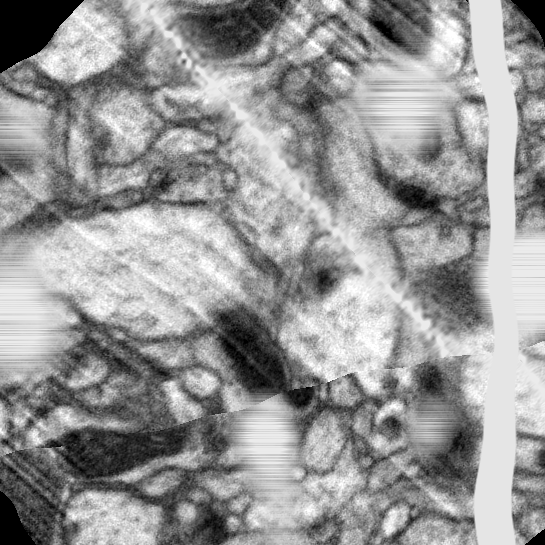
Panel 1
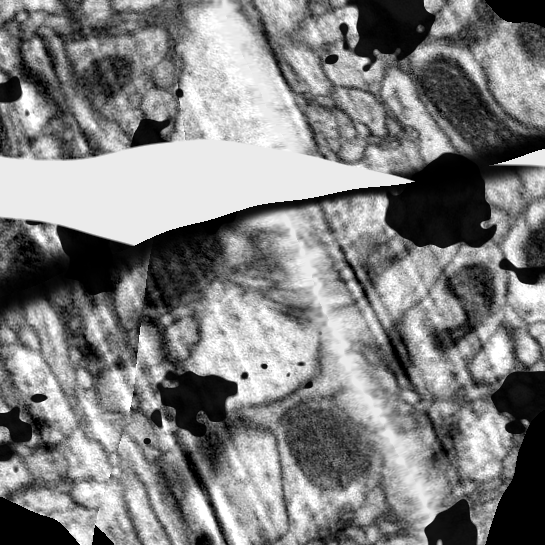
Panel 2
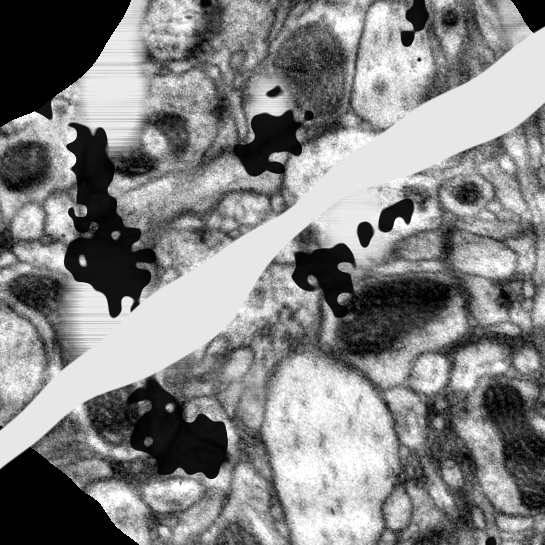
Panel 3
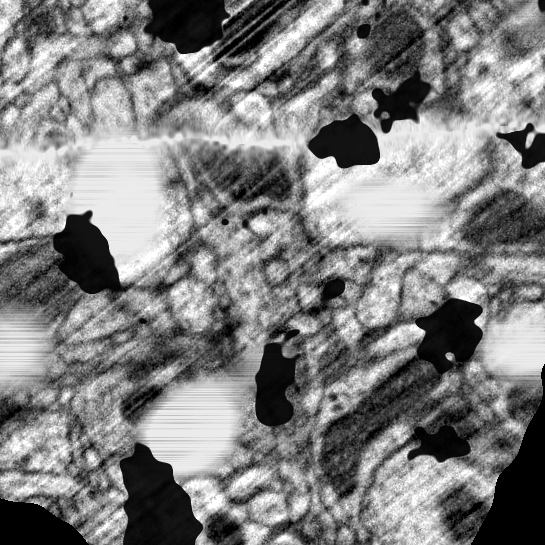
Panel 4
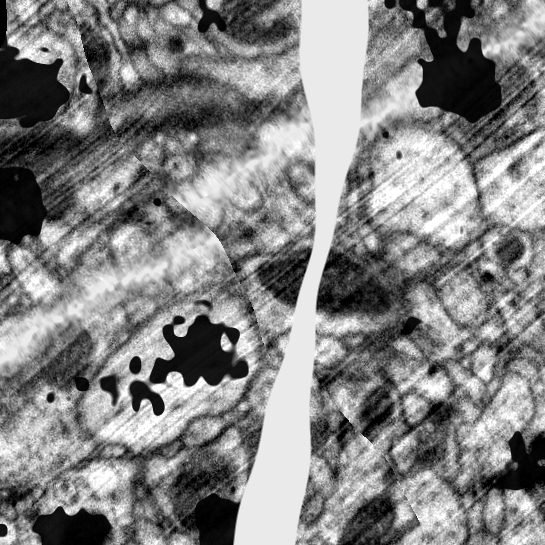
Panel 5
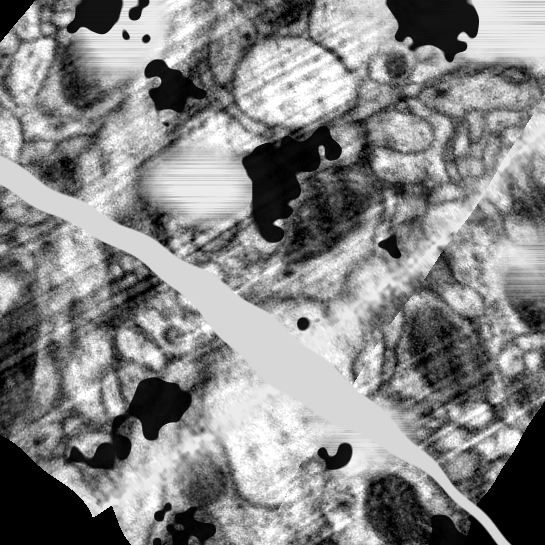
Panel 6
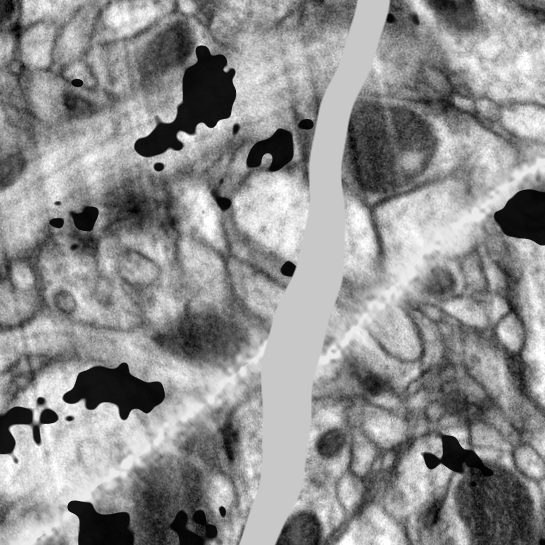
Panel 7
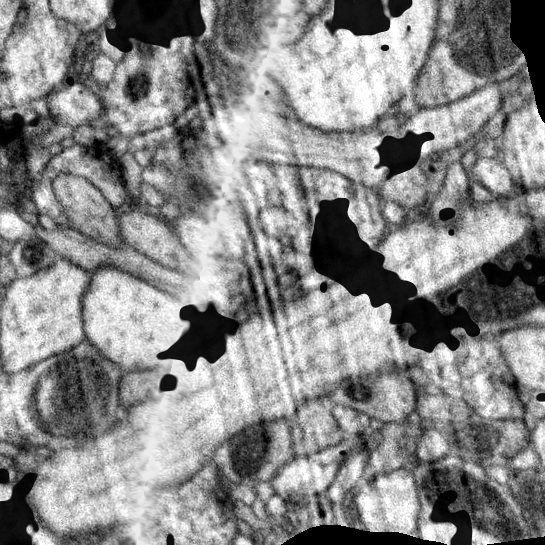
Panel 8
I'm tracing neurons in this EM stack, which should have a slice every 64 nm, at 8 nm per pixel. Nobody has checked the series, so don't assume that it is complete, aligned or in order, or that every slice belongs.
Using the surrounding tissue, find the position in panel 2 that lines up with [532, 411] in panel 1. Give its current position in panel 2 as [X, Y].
[238, 503]

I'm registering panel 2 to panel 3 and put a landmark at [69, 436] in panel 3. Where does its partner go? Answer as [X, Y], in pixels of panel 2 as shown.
[473, 44]

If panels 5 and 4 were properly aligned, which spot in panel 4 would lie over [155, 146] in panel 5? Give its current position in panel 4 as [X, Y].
[311, 347]

